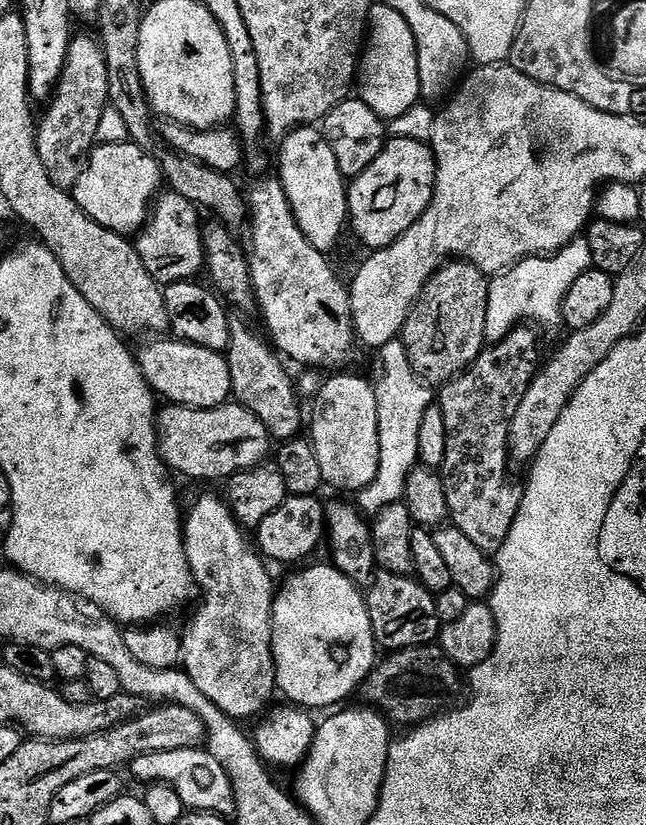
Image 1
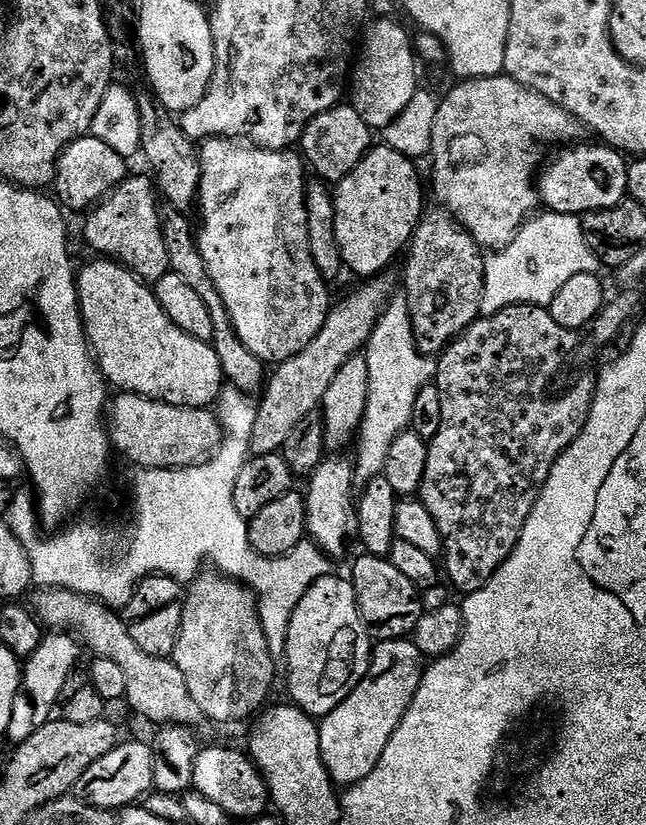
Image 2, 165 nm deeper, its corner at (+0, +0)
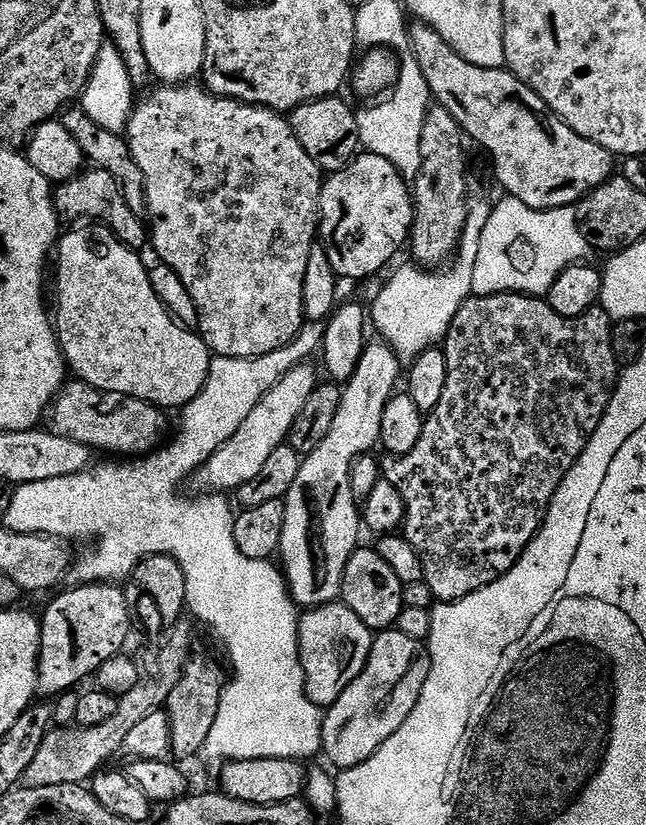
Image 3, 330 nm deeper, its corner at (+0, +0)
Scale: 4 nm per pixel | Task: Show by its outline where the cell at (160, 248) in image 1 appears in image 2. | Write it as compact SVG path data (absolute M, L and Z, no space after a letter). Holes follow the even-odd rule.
M125 176L114 191L109 192L83 217L84 240L96 251L93 253L123 264L125 268L135 272L136 277L145 284L154 286L170 269L160 225L161 205L156 204L158 189L155 183L145 176Z

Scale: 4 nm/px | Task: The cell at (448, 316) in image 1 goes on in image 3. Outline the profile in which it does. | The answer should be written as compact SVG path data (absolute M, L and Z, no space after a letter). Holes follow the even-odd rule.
M439 106L429 107L422 126L422 166L414 178L414 215L410 249L417 265L440 266L457 251L468 216L470 193L468 194L468 156L464 153L466 137L464 129L458 126L454 114Z

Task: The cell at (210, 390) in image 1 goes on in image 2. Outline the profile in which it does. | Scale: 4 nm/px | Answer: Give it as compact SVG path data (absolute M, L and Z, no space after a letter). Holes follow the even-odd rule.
M92 258L88 265L83 269L79 269L76 278L76 293L80 299L80 317L84 323L84 337L88 339L88 346L92 349L92 355L96 358L96 365L100 368L100 372L104 376L105 381L113 389L120 392L133 392L135 396L145 396L151 400L161 400L167 404L174 406L190 406L191 408L208 408L215 405L220 398L220 393L226 387L224 379L224 371L218 362L218 354L212 349L211 343L207 340L199 340L198 338L190 338L190 334L186 334L182 330L178 330L178 326L174 326L174 322L170 322L170 318L166 318L166 314L162 310L162 306L158 306L158 298L155 291L144 281L136 277L135 272L124 267L123 264L111 258Z

